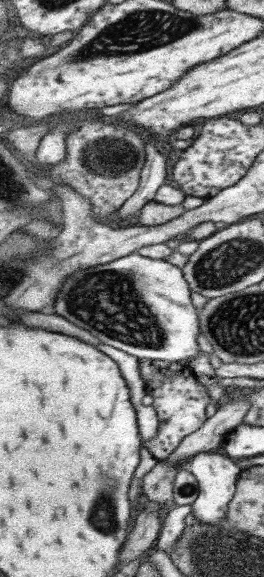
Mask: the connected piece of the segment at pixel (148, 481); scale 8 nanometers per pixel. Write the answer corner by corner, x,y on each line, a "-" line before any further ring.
163,461
157,463
142,477
143,495
148,502
156,507
163,508
165,516
166,512
172,509
176,504
173,501
172,489
169,486
170,477
176,474
177,469
172,468

